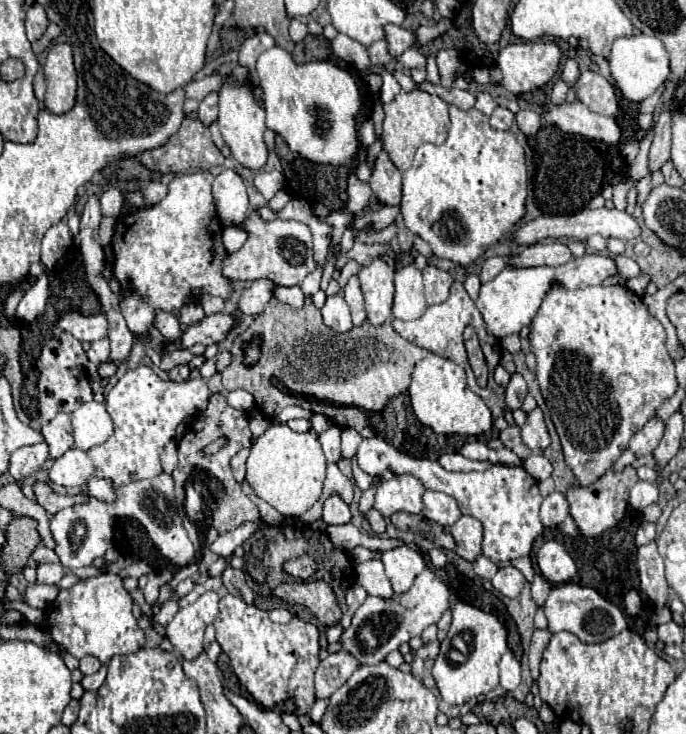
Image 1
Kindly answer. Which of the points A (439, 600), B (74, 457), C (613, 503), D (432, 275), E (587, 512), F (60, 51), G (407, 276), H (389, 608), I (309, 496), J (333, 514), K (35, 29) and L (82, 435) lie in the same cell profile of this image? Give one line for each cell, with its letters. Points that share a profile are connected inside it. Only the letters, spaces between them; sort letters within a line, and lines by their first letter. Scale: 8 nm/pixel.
A H
B
C E
D
F
G
I
J
K
L

